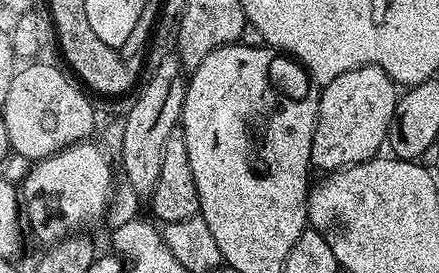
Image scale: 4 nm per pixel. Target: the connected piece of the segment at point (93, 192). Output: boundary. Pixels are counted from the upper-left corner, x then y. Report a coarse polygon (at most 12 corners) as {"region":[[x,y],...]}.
{"region":[[93,140],[34,161],[19,209],[39,241],[109,210],[113,166]]}

